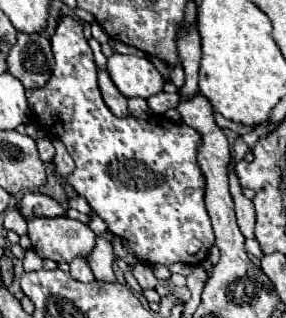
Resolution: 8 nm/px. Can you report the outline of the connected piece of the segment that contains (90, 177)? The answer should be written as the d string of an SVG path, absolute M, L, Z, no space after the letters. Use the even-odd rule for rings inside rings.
M63 17L59 21L55 35L51 37L51 45L55 55L53 77L43 89L27 91L27 99L33 113L37 115L37 123L51 135L59 137L75 161L75 169L67 181L81 197L87 199L91 209L105 221L109 231L127 239L129 247L145 263L161 263L167 267L177 261L185 265L201 265L207 259L209 249L215 245L211 219L203 201L205 177L197 163L201 133L183 123L153 123L147 119L135 119L131 115L123 119L115 117L101 99L93 53L87 39L83 37L83 27L75 19Z

